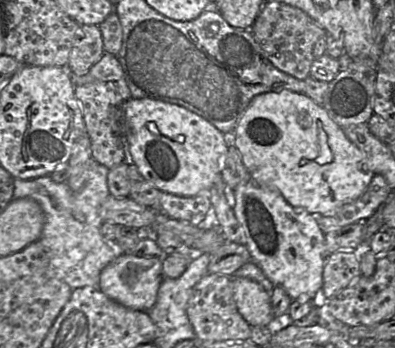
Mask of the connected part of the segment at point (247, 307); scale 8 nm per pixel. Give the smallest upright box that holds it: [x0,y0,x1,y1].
[232,276,275,326]

